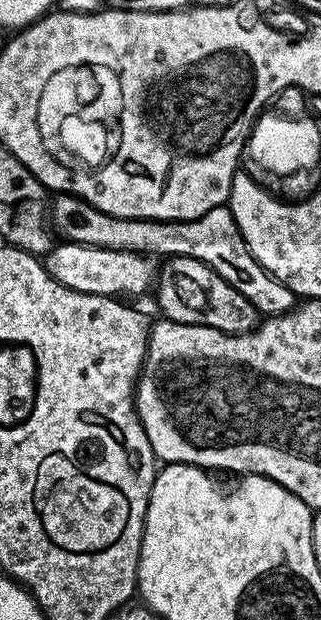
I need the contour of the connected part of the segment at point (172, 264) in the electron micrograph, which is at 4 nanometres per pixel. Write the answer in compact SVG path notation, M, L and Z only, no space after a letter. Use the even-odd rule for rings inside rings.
M174 256L163 261L164 269L159 269L158 279L154 284L156 304L160 307L159 315L166 320L210 326L222 330L228 336L240 336L244 332L253 332L261 323L262 313L257 310L230 282L226 282L210 266L194 258Z

